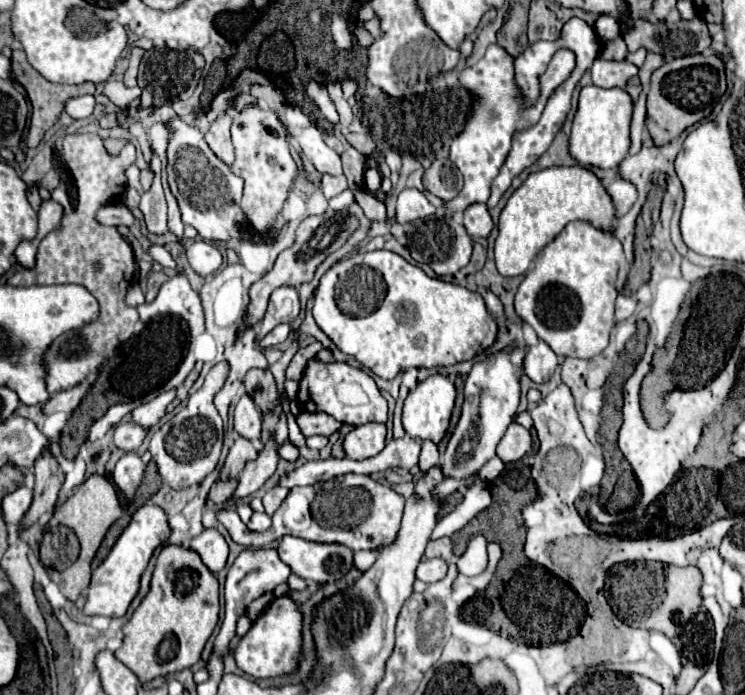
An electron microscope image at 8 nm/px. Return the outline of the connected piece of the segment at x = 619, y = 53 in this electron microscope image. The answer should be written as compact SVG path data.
M618 37L618 39L614 39L614 41L606 41L604 51L600 53L600 57L602 57L602 59L620 61L620 59L626 57L626 53L628 53L628 51L626 51L626 43L624 43L622 37Z

